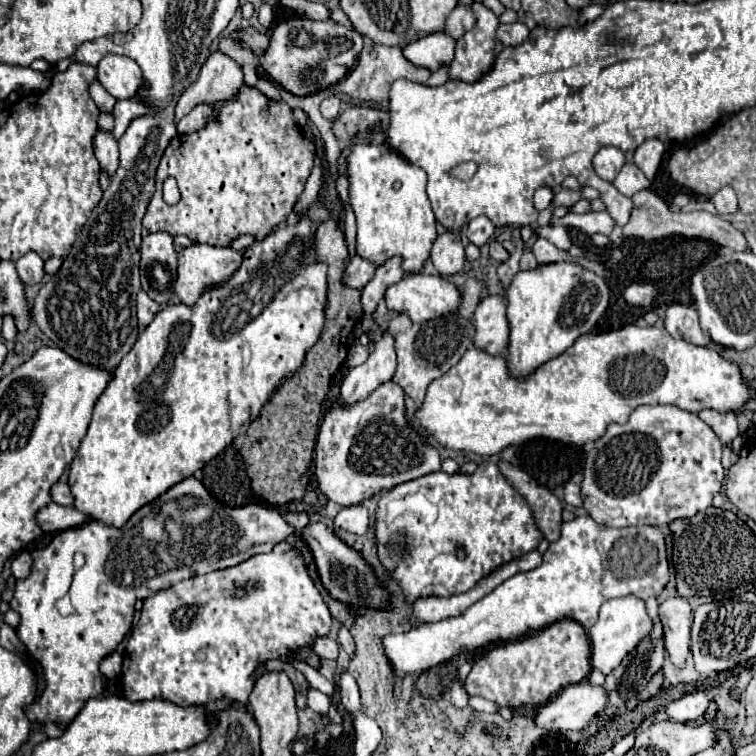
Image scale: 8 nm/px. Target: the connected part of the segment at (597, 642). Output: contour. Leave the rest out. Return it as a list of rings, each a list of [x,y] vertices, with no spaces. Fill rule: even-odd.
[[[626,596],[626,598],[612,598],[608,602],[602,604],[600,608],[600,616],[598,616],[598,622],[588,630],[588,636],[590,636],[590,650],[592,650],[592,656],[590,656],[590,664],[592,668],[600,670],[604,676],[608,676],[614,668],[620,666],[622,658],[632,650],[636,648],[636,644],[640,640],[644,640],[652,630],[652,620],[650,616],[646,614],[646,606],[642,600],[634,598],[634,596]]]

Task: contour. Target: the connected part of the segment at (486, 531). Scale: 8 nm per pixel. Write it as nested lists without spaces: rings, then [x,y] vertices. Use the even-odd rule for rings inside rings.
[[[482,462],[472,476],[462,474],[462,472],[458,474],[434,472],[434,474],[426,474],[422,478],[416,478],[416,480],[410,480],[386,490],[384,496],[378,500],[374,532],[376,532],[378,558],[384,570],[402,588],[404,600],[408,604],[424,596],[446,598],[454,594],[464,594],[466,590],[474,588],[482,576],[510,562],[512,558],[518,558],[534,550],[538,542],[542,540],[542,534],[534,524],[530,506],[506,482],[506,478],[500,474],[494,462]],[[460,544],[466,546],[464,560],[456,556],[456,546]]]

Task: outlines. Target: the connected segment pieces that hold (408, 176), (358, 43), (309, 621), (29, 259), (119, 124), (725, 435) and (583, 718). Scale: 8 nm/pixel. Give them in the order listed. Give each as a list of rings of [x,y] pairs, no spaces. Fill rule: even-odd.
[[[356,142],[352,152],[348,154],[348,182],[350,182],[350,202],[356,214],[358,222],[358,256],[372,262],[374,266],[382,266],[388,258],[400,256],[402,258],[402,270],[406,274],[418,274],[424,268],[424,262],[430,258],[432,244],[436,240],[436,218],[430,208],[430,200],[426,196],[426,172],[402,156],[398,156],[394,150],[390,150],[386,144],[366,144]],[[394,182],[402,182],[398,190],[392,188]]]
[[[308,18],[280,22],[274,28],[268,50],[258,58],[258,64],[254,64],[252,50],[244,48],[242,44],[234,42],[232,38],[220,38],[220,42],[218,42],[218,50],[242,66],[246,84],[252,84],[250,82],[252,72],[260,74],[260,70],[262,70],[270,80],[274,80],[276,84],[280,84],[282,88],[286,88],[288,92],[292,92],[296,96],[314,94],[318,90],[324,90],[324,88],[340,82],[346,76],[346,72],[354,66],[358,54],[362,52],[362,46],[364,46],[364,38],[356,30],[348,30],[348,28],[336,24],[334,20],[316,22],[316,20],[308,20]]]
[[[288,542],[276,544],[266,554],[256,554],[238,566],[192,576],[144,600],[138,626],[126,644],[122,684],[128,700],[166,698],[180,706],[208,702],[248,702],[254,688],[254,670],[260,662],[284,658],[330,632],[332,616],[312,580],[304,556]]]
[[[28,252],[20,260],[16,260],[18,276],[24,284],[40,284],[44,278],[44,260],[36,252]]]
[[[132,98],[132,100],[118,100],[114,106],[114,138],[122,138],[122,134],[126,132],[128,124],[142,116],[142,114],[154,114],[154,106],[146,106],[144,100],[140,98]]]
[[[702,410],[698,416],[714,430],[714,434],[722,440],[724,446],[728,446],[730,440],[738,436],[738,426],[730,422],[730,414],[720,414],[716,410]]]
[[[580,682],[562,688],[546,704],[538,706],[532,722],[546,730],[578,732],[588,726],[590,718],[606,706],[606,692],[602,686]]]

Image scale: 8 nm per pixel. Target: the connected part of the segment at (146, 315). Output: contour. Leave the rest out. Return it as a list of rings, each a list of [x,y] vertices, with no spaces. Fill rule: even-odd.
[[[140,290],[138,292],[138,306],[136,306],[136,310],[138,310],[138,324],[140,326],[148,326],[154,320],[154,316],[158,314],[160,304],[154,302],[152,298],[148,298],[148,294],[144,290]]]

